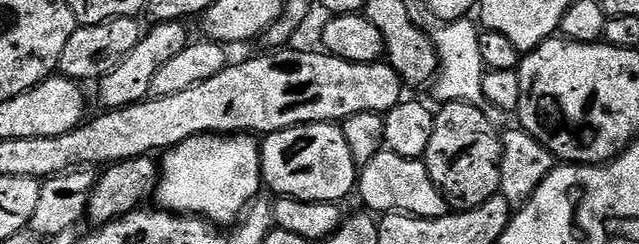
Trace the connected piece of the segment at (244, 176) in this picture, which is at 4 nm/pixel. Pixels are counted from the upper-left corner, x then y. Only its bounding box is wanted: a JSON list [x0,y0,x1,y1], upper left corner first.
[153,135,261,226]

